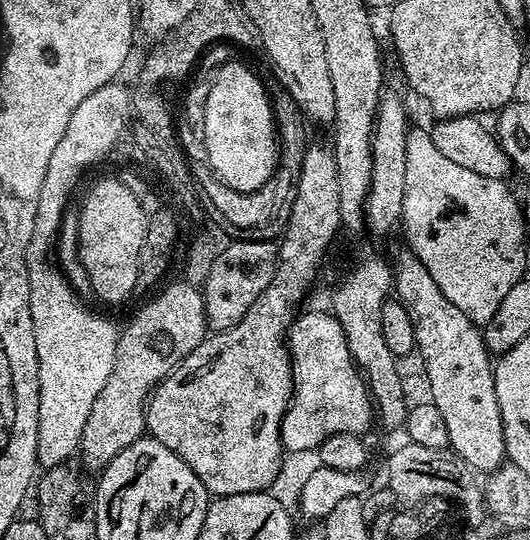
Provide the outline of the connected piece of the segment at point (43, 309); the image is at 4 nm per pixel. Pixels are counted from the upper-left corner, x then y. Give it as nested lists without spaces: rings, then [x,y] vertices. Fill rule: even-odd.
[[[111,82],[100,86],[92,94],[88,94],[88,98],[84,98],[84,102],[80,102],[80,106],[76,106],[76,110],[72,114],[72,122],[68,122],[68,130],[64,130],[64,138],[60,138],[60,142],[56,142],[56,150],[52,150],[52,158],[48,158],[48,170],[44,174],[44,186],[40,186],[40,198],[36,206],[36,222],[32,226],[32,234],[30,241],[26,247],[26,268],[30,272],[28,274],[28,290],[30,291],[30,309],[32,310],[32,330],[36,334],[36,358],[38,359],[38,385],[40,386],[40,418],[38,419],[38,436],[36,437],[36,454],[38,455],[39,465],[43,469],[54,468],[58,464],[65,464],[71,459],[70,456],[79,451],[82,435],[84,434],[84,422],[88,422],[88,414],[92,410],[92,402],[96,402],[96,394],[100,394],[100,390],[104,390],[104,382],[108,382],[108,374],[112,374],[112,366],[116,362],[116,346],[118,345],[119,329],[114,329],[114,324],[110,320],[105,320],[102,316],[97,316],[92,309],[86,305],[83,297],[79,296],[70,283],[66,281],[62,274],[62,267],[58,265],[58,227],[62,225],[63,216],[67,215],[68,208],[66,203],[70,200],[70,195],[74,192],[74,187],[78,184],[78,179],[82,176],[85,168],[93,166],[97,160],[102,160],[114,148],[114,143],[122,136],[122,131],[126,128],[126,119],[132,116],[132,92],[129,87],[125,88],[118,82]]]

